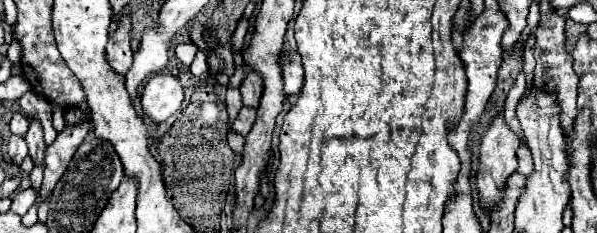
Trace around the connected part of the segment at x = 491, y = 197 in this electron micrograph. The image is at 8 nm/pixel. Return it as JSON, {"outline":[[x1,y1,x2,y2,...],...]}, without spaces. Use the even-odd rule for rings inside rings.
{"outline":[[497,114,491,122,491,126,487,128,487,132,483,134,481,142,479,142,479,170,477,170,477,190,481,194,481,202,487,204,489,208,493,208,501,196,503,196,503,188,507,178,511,176,511,172,517,170,517,148,519,148,521,140,519,136,507,126,503,114]]}

